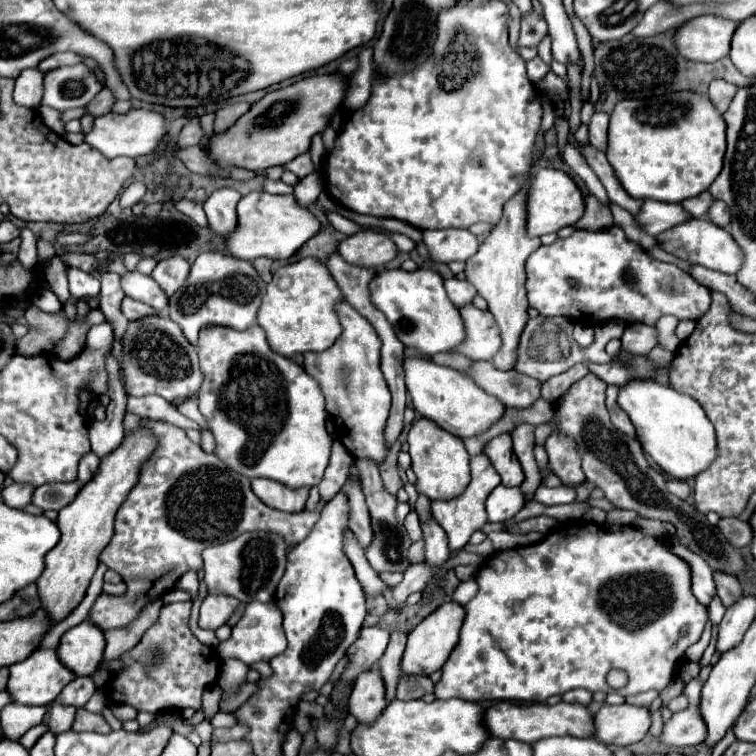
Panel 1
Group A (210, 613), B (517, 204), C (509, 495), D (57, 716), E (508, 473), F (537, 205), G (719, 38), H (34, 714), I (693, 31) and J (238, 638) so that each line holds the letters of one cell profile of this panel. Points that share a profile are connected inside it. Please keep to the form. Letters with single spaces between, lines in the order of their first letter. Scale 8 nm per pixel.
A
B
C
D
E
F
G I
H
J

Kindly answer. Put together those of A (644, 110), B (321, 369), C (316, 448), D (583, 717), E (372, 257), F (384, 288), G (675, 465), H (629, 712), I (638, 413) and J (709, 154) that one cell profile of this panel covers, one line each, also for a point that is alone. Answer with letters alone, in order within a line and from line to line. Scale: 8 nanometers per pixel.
A J
B
C
D
E
F
G I
H

